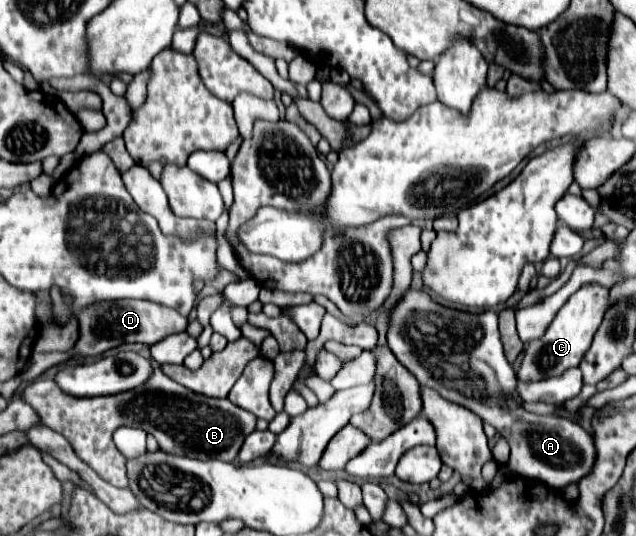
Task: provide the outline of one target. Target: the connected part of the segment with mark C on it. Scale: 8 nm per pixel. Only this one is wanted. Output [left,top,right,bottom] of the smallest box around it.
[517,284,609,384]

